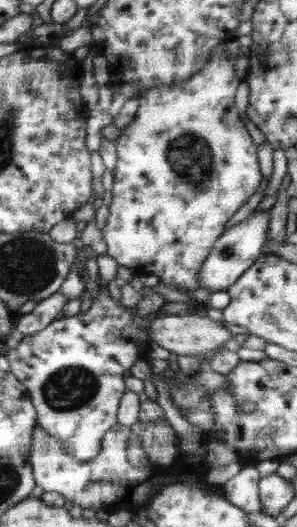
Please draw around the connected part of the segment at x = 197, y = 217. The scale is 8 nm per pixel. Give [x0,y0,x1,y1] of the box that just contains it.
[101,43,264,291]

